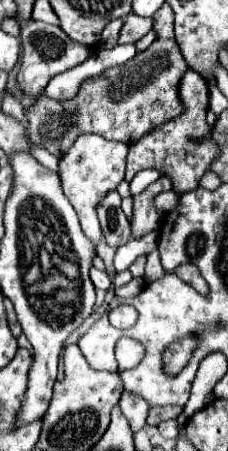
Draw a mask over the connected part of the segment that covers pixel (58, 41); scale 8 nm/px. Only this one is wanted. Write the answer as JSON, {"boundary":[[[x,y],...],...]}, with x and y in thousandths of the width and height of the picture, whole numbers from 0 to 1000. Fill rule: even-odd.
{"boundary":[[[132,42],[123,51],[96,55],[88,86],[96,86],[96,131],[88,131],[79,184],[88,184],[96,202],[140,211],[149,220],[175,215],[175,206],[193,202],[193,193],[211,188],[211,180],[237,166],[281,162],[281,157],[368,140],[404,122],[395,104],[342,100],[333,91],[307,91],[307,82],[289,82],[289,73],[263,60],[202,55],[202,51],[175,51],[149,42]]]}

